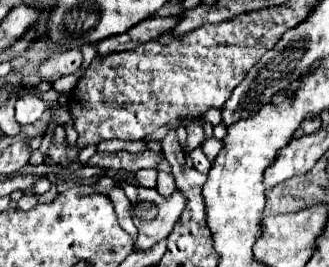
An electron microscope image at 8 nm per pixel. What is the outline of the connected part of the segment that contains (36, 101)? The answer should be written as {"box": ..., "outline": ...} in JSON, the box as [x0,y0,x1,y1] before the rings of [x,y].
{"box":[16,95,46,125],"outline":[[[22,95],[16,101],[16,121],[20,125],[38,121],[44,111],[46,111],[46,103],[36,95]]]}

